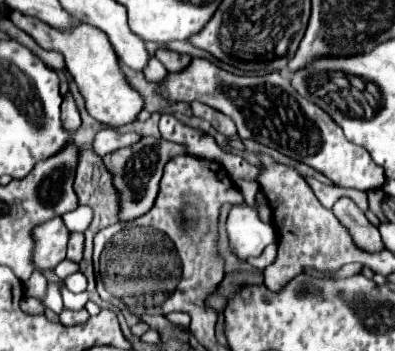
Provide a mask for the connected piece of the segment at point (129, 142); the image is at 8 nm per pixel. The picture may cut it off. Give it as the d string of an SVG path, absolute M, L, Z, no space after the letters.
M102 129L96 139L94 139L94 151L98 155L106 155L106 153L112 153L112 151L118 151L122 147L132 147L134 143L138 143L138 139L142 139L140 133L132 131L132 133L116 133L114 129Z

